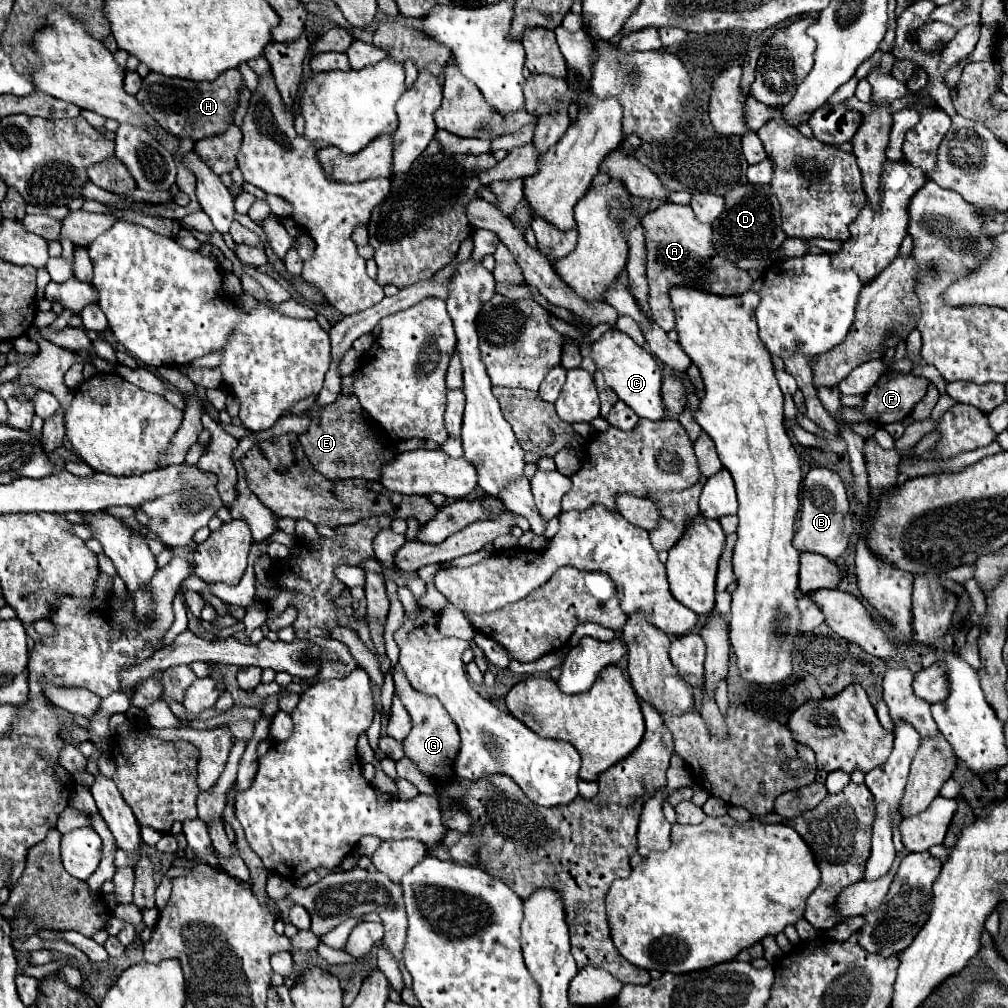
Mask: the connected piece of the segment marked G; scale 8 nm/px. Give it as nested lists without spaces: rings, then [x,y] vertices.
[[[399,664],[393,666],[393,682],[395,682],[395,692],[397,692],[399,700],[403,702],[405,710],[409,712],[411,724],[413,724],[409,736],[403,740],[405,758],[409,758],[425,776],[429,776],[437,788],[439,788],[439,784],[451,782],[455,778],[453,768],[455,768],[455,758],[459,752],[459,730],[457,730],[455,722],[451,720],[451,716],[447,714],[447,710],[435,696],[427,696],[427,694],[421,694],[411,688],[411,684]]]

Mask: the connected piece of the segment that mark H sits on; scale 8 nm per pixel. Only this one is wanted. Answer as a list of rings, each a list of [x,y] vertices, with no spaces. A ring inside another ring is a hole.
[[[237,68],[221,72],[213,82],[193,82],[181,78],[167,78],[157,72],[149,72],[143,78],[143,86],[137,92],[137,100],[143,108],[157,120],[161,128],[177,138],[203,140],[205,136],[221,134],[231,122],[233,112],[239,102],[239,88],[243,86],[243,76]],[[185,118],[185,128],[183,128]]]

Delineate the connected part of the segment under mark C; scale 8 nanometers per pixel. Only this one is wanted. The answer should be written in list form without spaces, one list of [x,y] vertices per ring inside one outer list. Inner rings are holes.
[[[611,328],[609,332],[605,332],[589,348],[591,348],[591,358],[597,366],[597,370],[603,372],[607,386],[619,396],[619,400],[623,400],[627,406],[631,406],[637,412],[637,416],[641,416],[641,418],[649,418],[649,420],[665,418],[665,406],[661,400],[663,374],[661,374],[655,358],[647,350],[637,346],[627,334],[623,334],[617,328]]]

